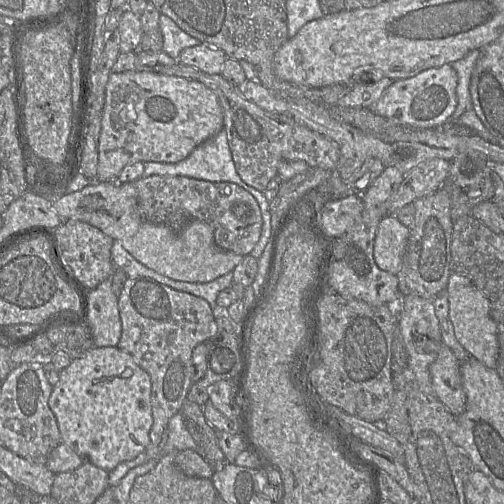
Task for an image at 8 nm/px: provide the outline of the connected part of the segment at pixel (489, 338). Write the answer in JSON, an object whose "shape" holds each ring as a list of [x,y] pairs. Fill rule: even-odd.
{"shape":[[[451,272],[446,286],[449,318],[457,341],[465,351],[490,369],[497,367],[499,342],[497,327],[490,315],[489,300],[464,275]]]}

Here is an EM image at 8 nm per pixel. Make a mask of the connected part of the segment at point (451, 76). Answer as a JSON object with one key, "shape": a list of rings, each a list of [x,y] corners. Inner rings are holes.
{"shape":[[[451,66],[424,70],[414,77],[394,81],[369,107],[374,113],[414,128],[436,128],[450,120],[457,106],[458,77]]]}

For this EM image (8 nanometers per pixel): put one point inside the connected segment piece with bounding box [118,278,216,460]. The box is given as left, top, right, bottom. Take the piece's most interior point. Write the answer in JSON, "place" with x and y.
{"place":[161,326]}

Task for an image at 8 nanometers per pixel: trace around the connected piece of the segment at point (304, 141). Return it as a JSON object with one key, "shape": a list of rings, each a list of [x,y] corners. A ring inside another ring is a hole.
{"shape":[[[179,61],[170,67],[162,69],[162,73],[160,74],[197,80],[216,94],[223,111],[224,130],[227,135],[227,141],[236,171],[243,182],[256,190],[261,192],[266,190],[270,181],[276,177],[278,164],[282,160],[304,161],[309,167],[320,168],[326,171],[334,171],[336,169],[340,158],[340,149],[336,142],[297,123],[287,115],[270,113],[263,110],[253,102],[245,99],[238,91],[237,85],[226,80],[221,74],[207,74],[195,67],[182,64]]]}

